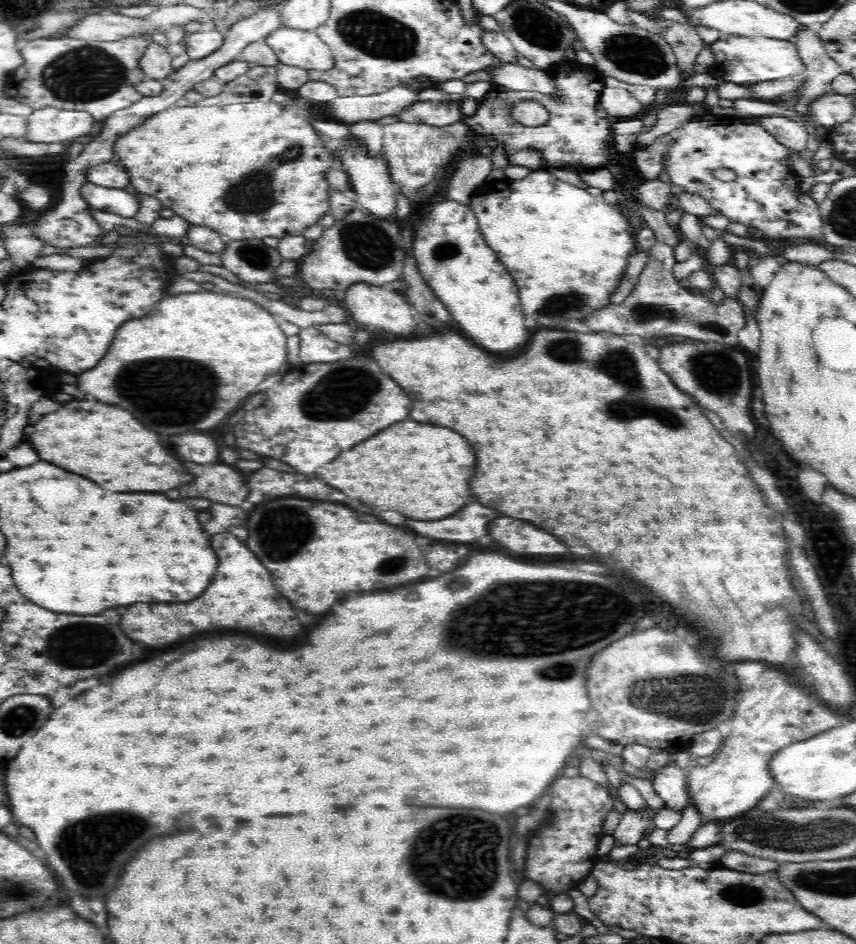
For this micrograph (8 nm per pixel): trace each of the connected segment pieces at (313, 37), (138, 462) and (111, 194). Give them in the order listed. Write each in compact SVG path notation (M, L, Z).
M281 26L270 32L265 42L276 53L282 64L297 66L304 70L330 70L335 60L329 47L320 40L315 31L286 29Z
M74 400L42 416L32 428L30 444L42 460L80 474L110 492L164 492L192 480L180 460L160 444L158 434L138 424L120 406Z
M87 181L81 188L81 195L92 208L111 212L124 218L134 218L140 210L140 201L125 189L106 188Z

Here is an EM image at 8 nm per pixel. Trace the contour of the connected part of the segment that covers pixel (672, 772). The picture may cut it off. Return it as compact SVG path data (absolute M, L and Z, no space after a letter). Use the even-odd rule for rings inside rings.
M670 763L654 773L655 793L665 802L667 808L682 812L688 802L687 771Z

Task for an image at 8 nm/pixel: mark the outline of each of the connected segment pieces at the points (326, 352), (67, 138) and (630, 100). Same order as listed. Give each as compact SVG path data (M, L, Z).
M316 327L300 329L299 356L303 363L338 362L352 356L352 348L332 340Z
M38 108L27 118L28 130L25 140L52 144L52 142L72 142L84 136L96 126L95 120L81 110L60 110L59 108Z
M604 87L599 102L610 116L618 119L632 119L643 115L644 104L634 98L625 88Z

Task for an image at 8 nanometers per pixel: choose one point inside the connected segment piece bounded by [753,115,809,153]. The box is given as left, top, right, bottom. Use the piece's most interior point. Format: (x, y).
(792, 134)

